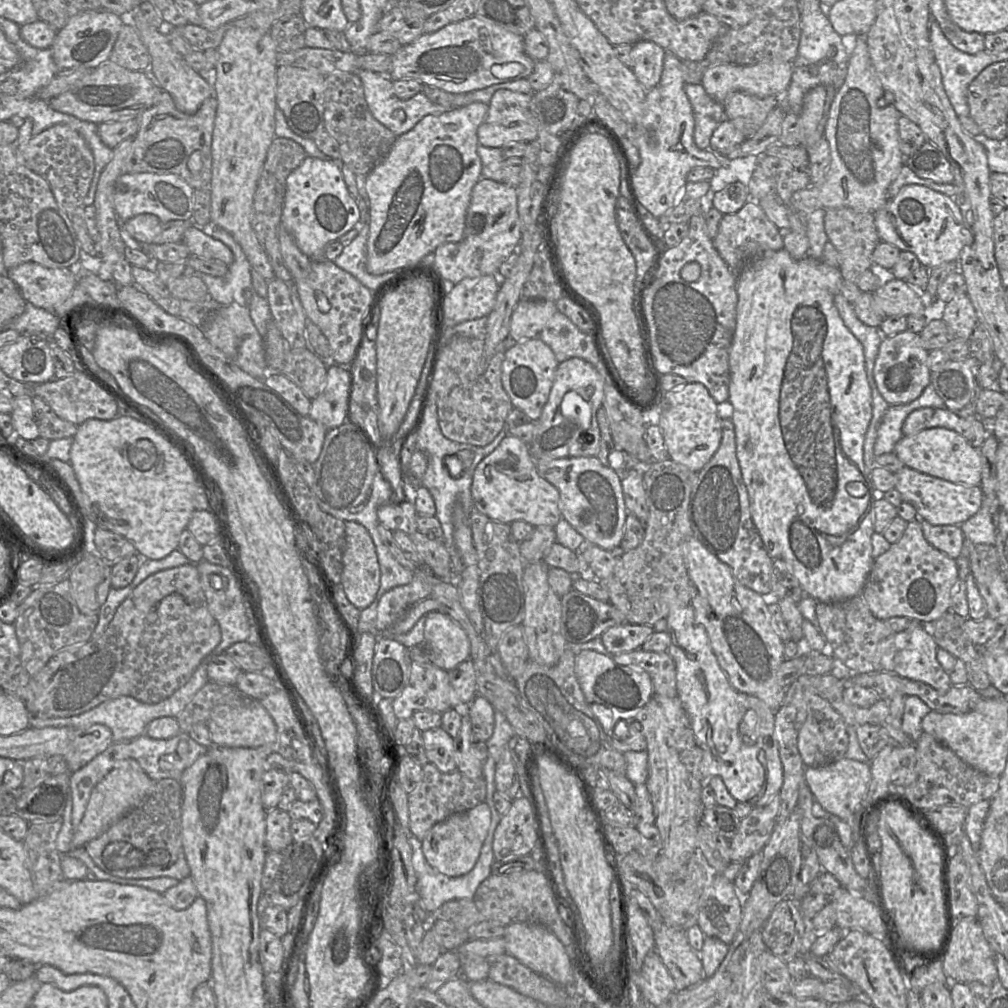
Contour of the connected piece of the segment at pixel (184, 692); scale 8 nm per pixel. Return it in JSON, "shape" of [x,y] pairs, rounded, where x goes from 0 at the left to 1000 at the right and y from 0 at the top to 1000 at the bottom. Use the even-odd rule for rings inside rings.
{"shape":[[[207,652],[199,657],[190,669],[189,673],[182,681],[176,684],[170,690],[155,698],[145,698],[129,690],[119,690],[106,694],[76,710],[40,712],[38,710],[31,709],[30,721],[32,722],[42,723],[46,721],[69,721],[72,723],[81,723],[87,722],[94,718],[101,718],[110,724],[113,734],[113,736],[105,744],[92,752],[83,761],[69,767],[67,792],[63,808],[63,817],[56,832],[56,840],[61,847],[66,847],[70,843],[70,833],[73,826],[71,817],[71,798],[73,798],[74,793],[72,791],[71,795],[72,786],[70,782],[70,772],[74,768],[80,766],[81,768],[84,768],[84,771],[88,769],[87,772],[83,773],[83,777],[86,779],[95,779],[99,776],[100,771],[103,771],[106,766],[108,767],[110,765],[109,759],[114,754],[115,756],[113,758],[115,760],[116,756],[130,752],[134,753],[144,767],[154,776],[160,773],[168,772],[178,774],[183,764],[188,761],[196,751],[206,745],[208,741],[200,740],[185,727],[180,726],[177,729],[167,733],[152,733],[143,728],[147,718],[151,714],[159,711],[175,711],[190,694],[193,688],[207,677],[205,671],[206,659]],[[162,750],[165,750],[165,754],[171,758],[170,764],[164,765],[160,763],[158,755]]]}

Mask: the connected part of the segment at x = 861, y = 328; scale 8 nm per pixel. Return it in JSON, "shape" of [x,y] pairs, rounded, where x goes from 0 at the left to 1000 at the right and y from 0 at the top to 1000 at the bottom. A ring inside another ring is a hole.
{"shape":[[[831,291],[828,294],[827,302],[838,323],[855,341],[858,353],[860,376],[864,386],[870,386],[866,374],[866,365],[872,344],[877,334],[880,333],[877,333],[874,330],[872,324],[864,324],[854,319],[847,310],[847,303],[843,302],[834,291]]]}

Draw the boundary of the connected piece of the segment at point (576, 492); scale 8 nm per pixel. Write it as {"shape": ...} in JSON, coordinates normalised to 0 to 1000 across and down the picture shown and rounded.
{"shape":[[[592,452],[531,456],[534,470],[555,488],[558,515],[576,530],[582,540],[601,547],[615,543],[624,510],[619,499],[616,468],[598,461]]]}

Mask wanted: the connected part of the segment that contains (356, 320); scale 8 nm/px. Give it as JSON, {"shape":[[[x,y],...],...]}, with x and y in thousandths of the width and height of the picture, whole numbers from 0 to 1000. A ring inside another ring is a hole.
{"shape":[[[325,258],[310,260],[307,273],[291,282],[305,317],[314,322],[324,335],[331,360],[343,363],[360,336],[375,292]]]}

